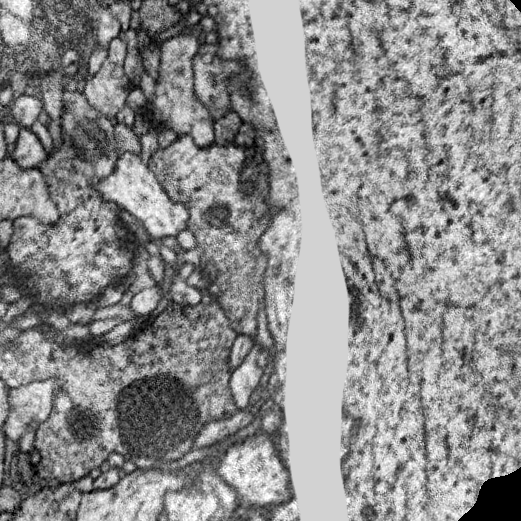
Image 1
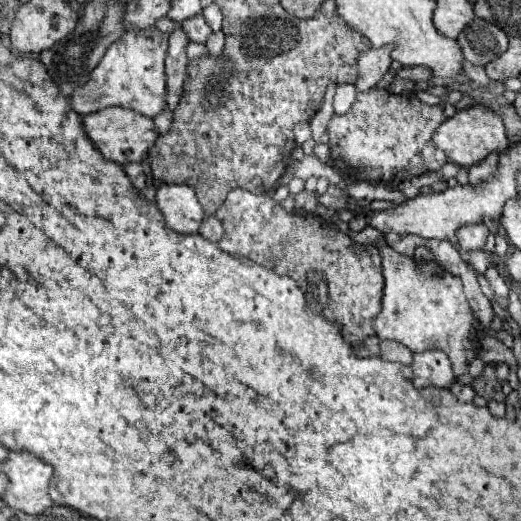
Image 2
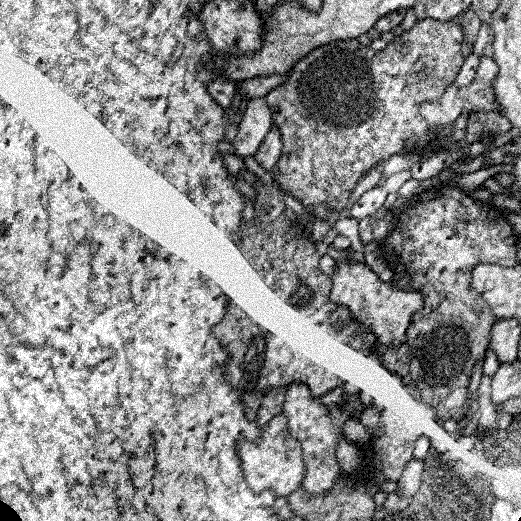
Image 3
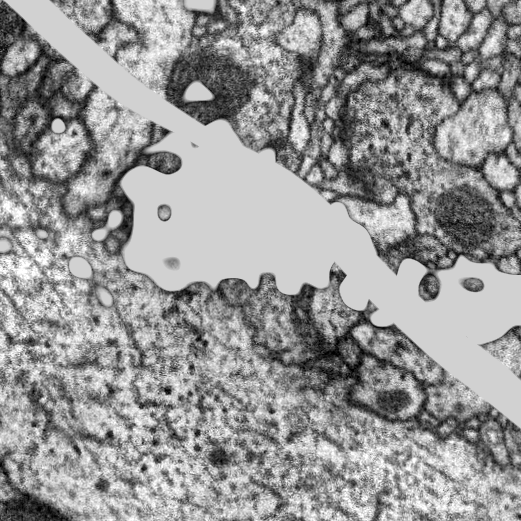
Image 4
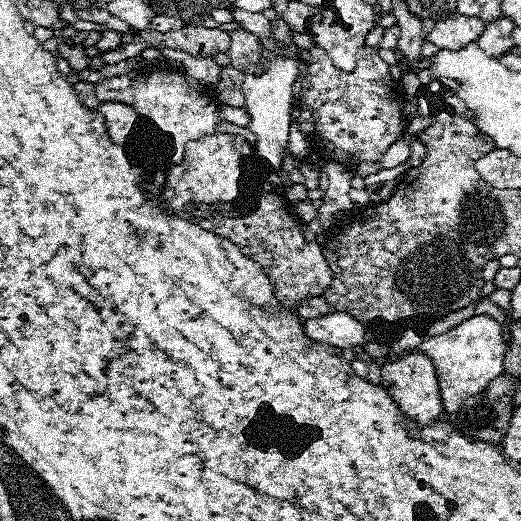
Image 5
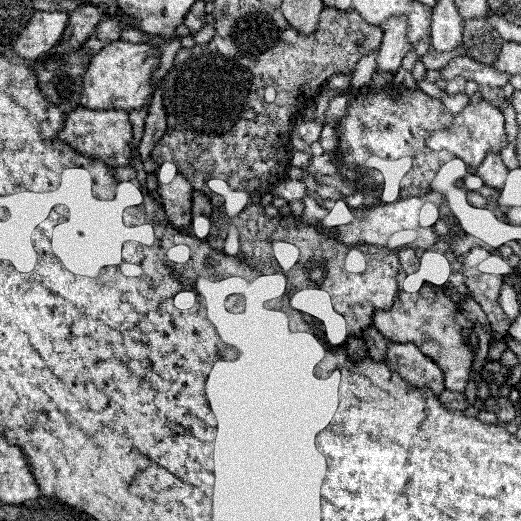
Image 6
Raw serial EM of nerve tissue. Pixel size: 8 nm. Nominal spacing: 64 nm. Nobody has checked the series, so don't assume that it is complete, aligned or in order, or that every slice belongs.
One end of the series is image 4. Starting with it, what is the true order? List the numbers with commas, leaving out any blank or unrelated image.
4, 3, 1, 6, 5, 2

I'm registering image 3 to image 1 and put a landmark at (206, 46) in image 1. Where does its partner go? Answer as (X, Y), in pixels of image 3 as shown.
(291, 493)

